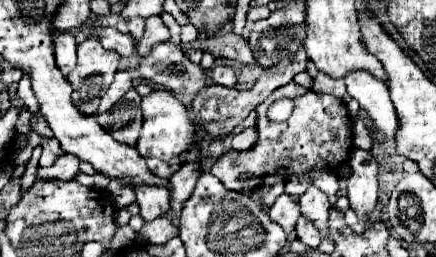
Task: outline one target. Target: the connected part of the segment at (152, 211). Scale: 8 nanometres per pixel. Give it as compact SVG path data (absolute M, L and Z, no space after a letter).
M140 184L140 188L136 188L136 202L140 204L140 214L146 222L152 222L170 208L168 190L164 186Z

